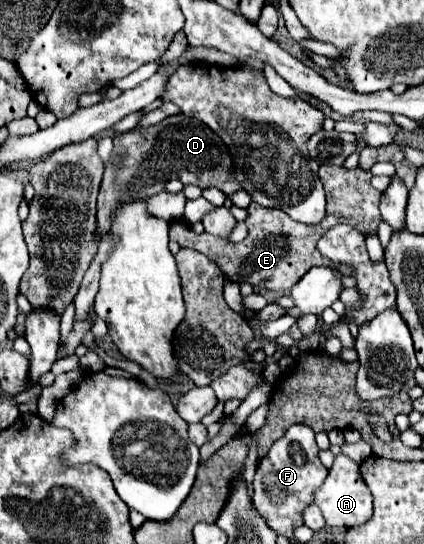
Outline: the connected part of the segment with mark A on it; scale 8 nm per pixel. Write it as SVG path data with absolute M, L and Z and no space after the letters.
M339 455L329 471L329 477L325 479L325 483L317 489L315 493L315 503L319 505L325 523L331 527L355 527L365 523L367 519L371 519L371 511L373 511L373 499L371 493L367 489L367 485L363 485L361 473L359 473L359 465L353 463L349 457Z

